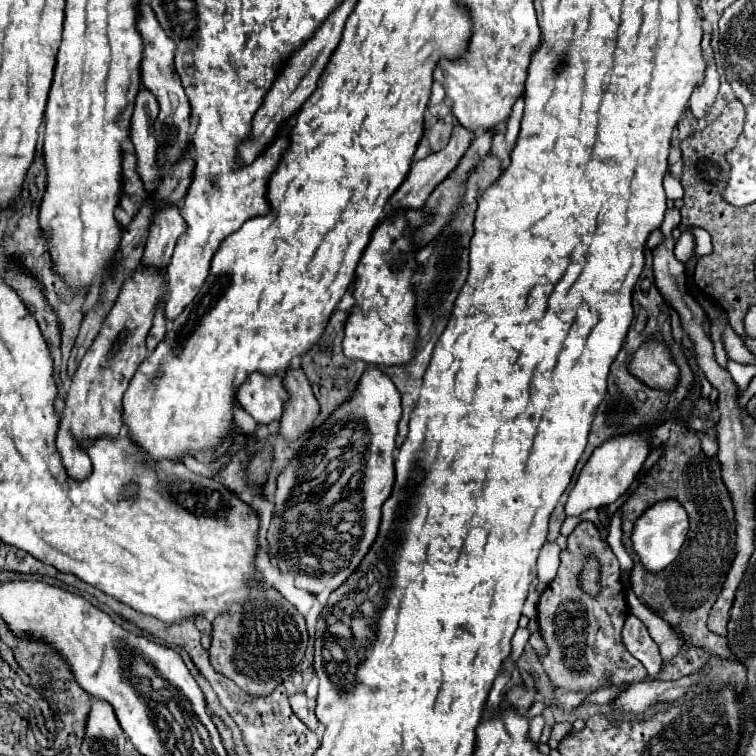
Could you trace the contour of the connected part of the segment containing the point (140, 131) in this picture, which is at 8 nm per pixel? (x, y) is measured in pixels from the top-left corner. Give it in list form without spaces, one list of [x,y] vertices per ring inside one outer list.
[[[140,89],[136,97],[136,107],[132,115],[132,127],[130,127],[130,139],[136,147],[138,155],[138,171],[144,181],[144,187],[148,193],[154,189],[154,181],[160,177],[160,169],[156,165],[156,137],[152,133],[152,123],[158,115],[158,103],[154,95],[146,89]]]

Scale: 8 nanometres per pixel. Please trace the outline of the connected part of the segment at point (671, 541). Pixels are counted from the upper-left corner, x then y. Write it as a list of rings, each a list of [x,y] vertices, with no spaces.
[[[660,501],[652,507],[648,507],[640,519],[636,519],[636,527],[632,529],[632,553],[640,559],[644,569],[650,573],[658,573],[660,569],[668,567],[680,553],[688,533],[688,513],[684,513],[684,507],[680,507],[680,501]]]

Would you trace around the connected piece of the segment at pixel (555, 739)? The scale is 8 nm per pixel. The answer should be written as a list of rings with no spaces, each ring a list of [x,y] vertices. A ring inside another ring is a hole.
[[[556,723],[556,725],[552,727],[552,737],[550,737],[548,745],[550,745],[552,749],[558,749],[560,741],[566,737],[566,731],[570,731],[570,729],[572,729],[570,723]]]

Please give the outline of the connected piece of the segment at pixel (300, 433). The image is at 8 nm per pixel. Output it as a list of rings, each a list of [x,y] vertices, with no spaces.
[[[290,367],[284,377],[284,385],[290,393],[290,401],[286,403],[284,415],[280,419],[280,435],[288,443],[294,443],[312,431],[314,421],[320,415],[320,405],[302,369]]]

